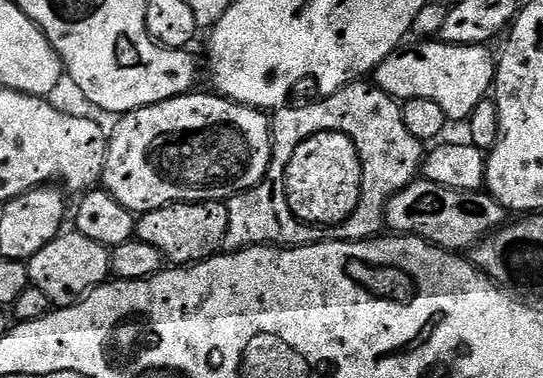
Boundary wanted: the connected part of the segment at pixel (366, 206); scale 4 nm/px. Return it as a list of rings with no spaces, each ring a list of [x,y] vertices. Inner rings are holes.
[[[353,82],[338,89],[333,96],[316,98],[313,104],[292,107],[285,106],[271,113],[272,161],[264,181],[227,201],[228,229],[223,243],[227,251],[239,252],[242,248],[257,246],[299,246],[325,239],[326,233],[322,230],[306,229],[301,224],[293,223],[284,207],[283,192],[280,191],[280,172],[283,171],[284,161],[288,160],[300,137],[307,136],[308,132],[316,132],[319,128],[343,129],[355,142],[362,162],[362,196],[350,221],[334,230],[337,239],[365,240],[375,237],[383,229],[384,208],[388,200],[394,193],[400,192],[405,184],[417,179],[422,164],[421,141],[406,130],[406,122],[402,122],[400,113],[401,105],[375,82]]]

